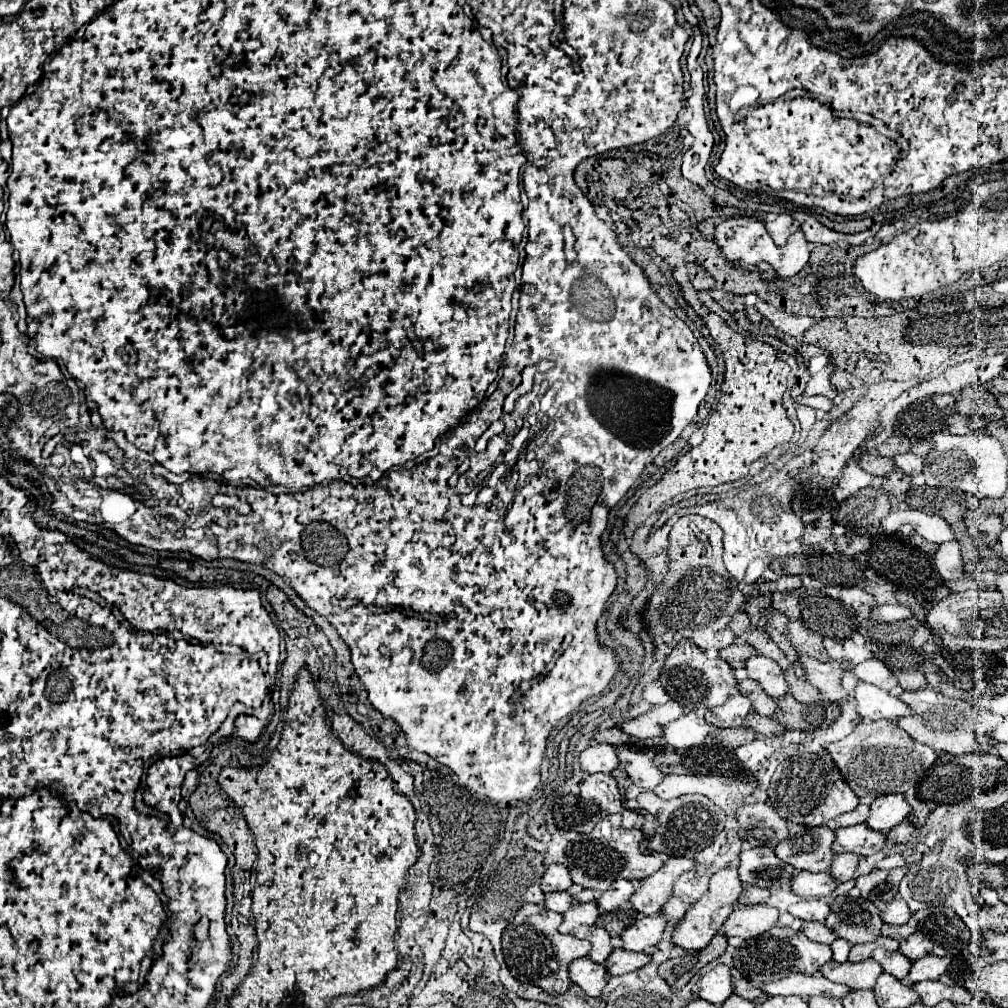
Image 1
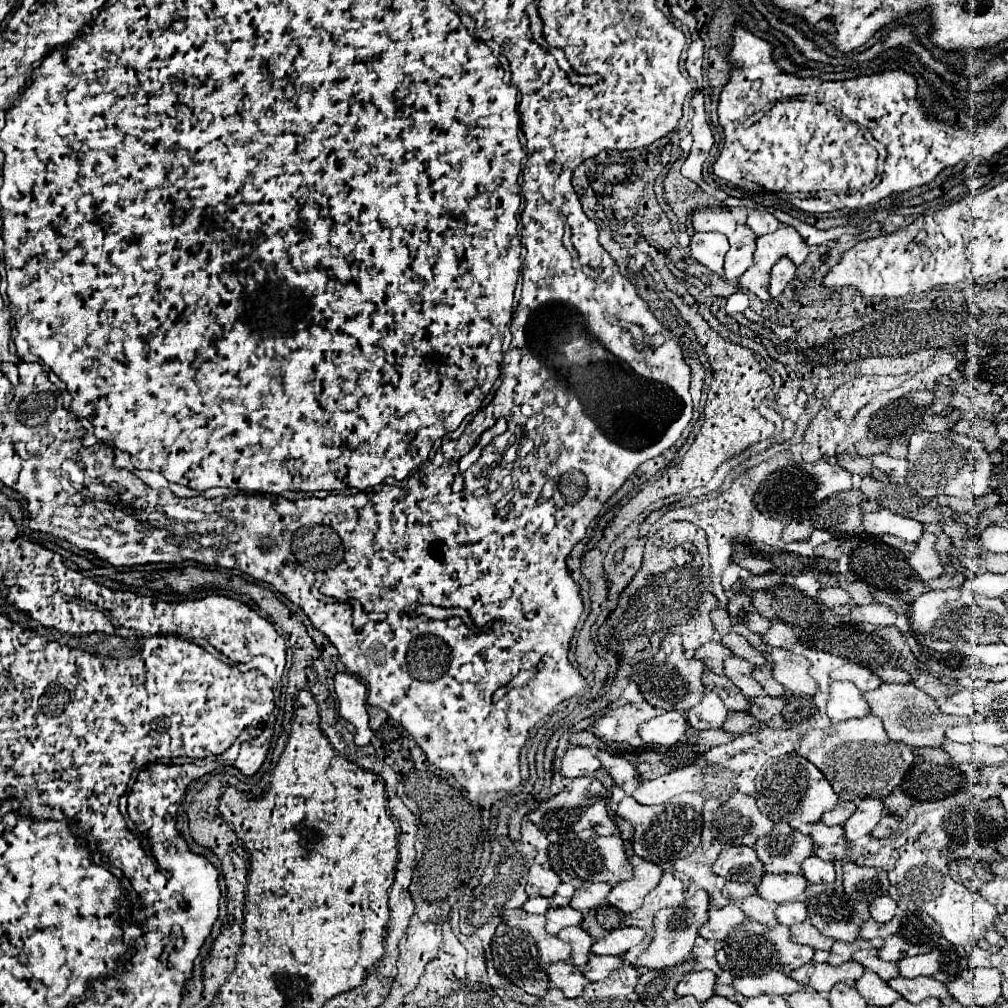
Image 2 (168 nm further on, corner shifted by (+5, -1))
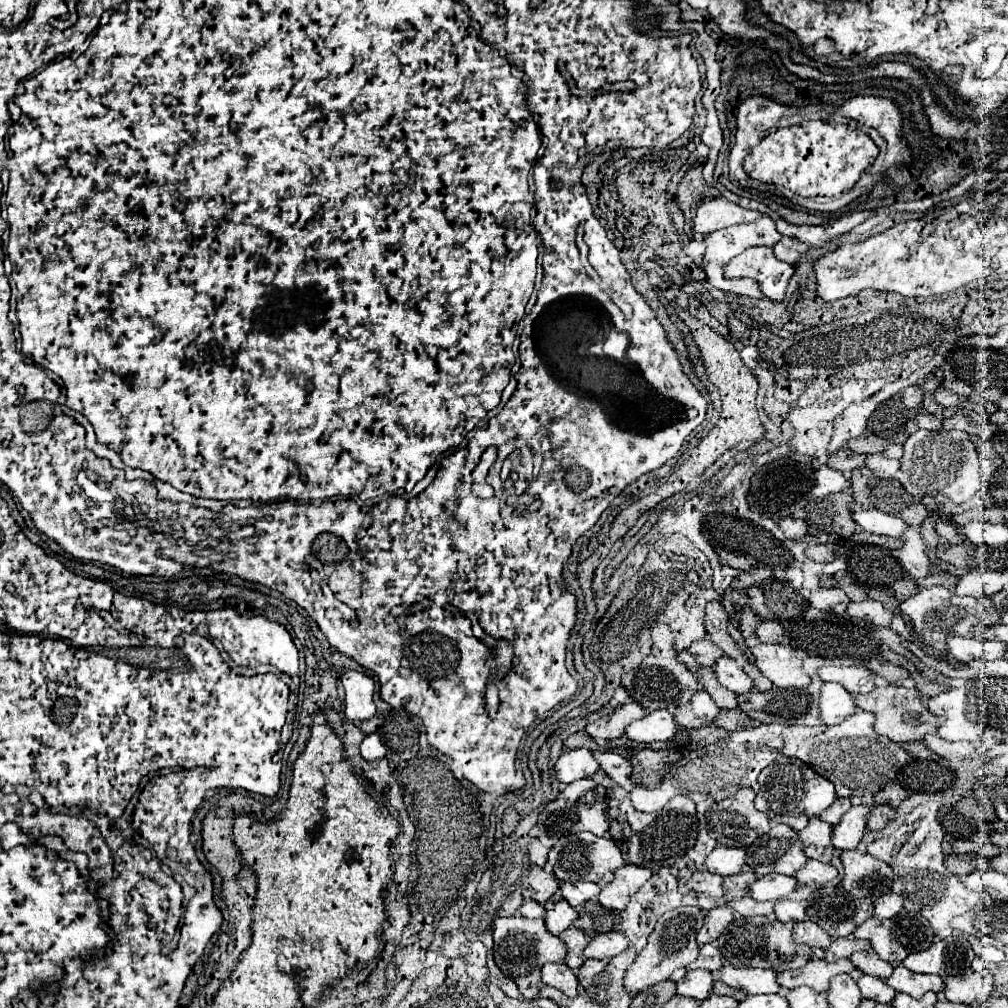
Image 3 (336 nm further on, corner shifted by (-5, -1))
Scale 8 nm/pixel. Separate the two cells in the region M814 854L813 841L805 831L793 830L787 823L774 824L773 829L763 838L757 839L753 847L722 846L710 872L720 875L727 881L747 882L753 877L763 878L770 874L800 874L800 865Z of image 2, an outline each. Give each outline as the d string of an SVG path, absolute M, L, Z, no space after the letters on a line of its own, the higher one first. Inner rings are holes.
M787 823L774 824L773 829L753 845L754 854L762 864L762 870L770 874L800 874L800 865L814 854L813 841L805 831L793 830Z
M744 845L722 846L719 856L710 867L710 872L727 881L738 882L747 882L753 877L760 879L766 875L753 848Z

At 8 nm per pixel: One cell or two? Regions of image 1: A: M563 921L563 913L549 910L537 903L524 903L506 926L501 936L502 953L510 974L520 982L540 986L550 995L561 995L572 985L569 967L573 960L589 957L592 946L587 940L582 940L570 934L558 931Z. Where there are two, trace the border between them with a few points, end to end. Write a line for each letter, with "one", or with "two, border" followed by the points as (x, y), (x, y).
A: one

